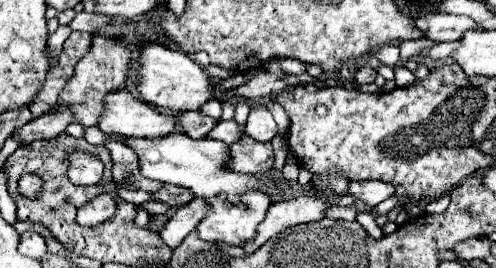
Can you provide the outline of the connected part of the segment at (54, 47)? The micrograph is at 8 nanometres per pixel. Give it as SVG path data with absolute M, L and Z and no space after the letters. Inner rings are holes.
M59 26L59 30L47 38L47 48L49 48L51 58L59 56L59 52L63 48L63 42L69 38L69 32L71 32L69 26Z

